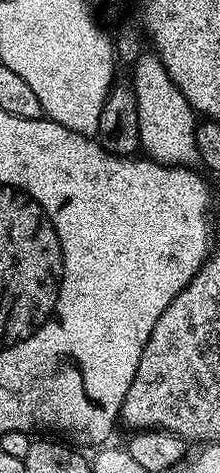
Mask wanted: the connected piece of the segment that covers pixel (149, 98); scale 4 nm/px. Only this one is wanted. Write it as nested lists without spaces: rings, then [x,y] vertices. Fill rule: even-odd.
[[[141,56],[135,62],[130,84],[138,103],[138,131],[140,149],[149,161],[160,165],[196,167],[202,161],[202,149],[198,144],[198,114],[189,101],[178,91],[170,79],[159,56]],[[197,121],[197,125],[196,125]]]

